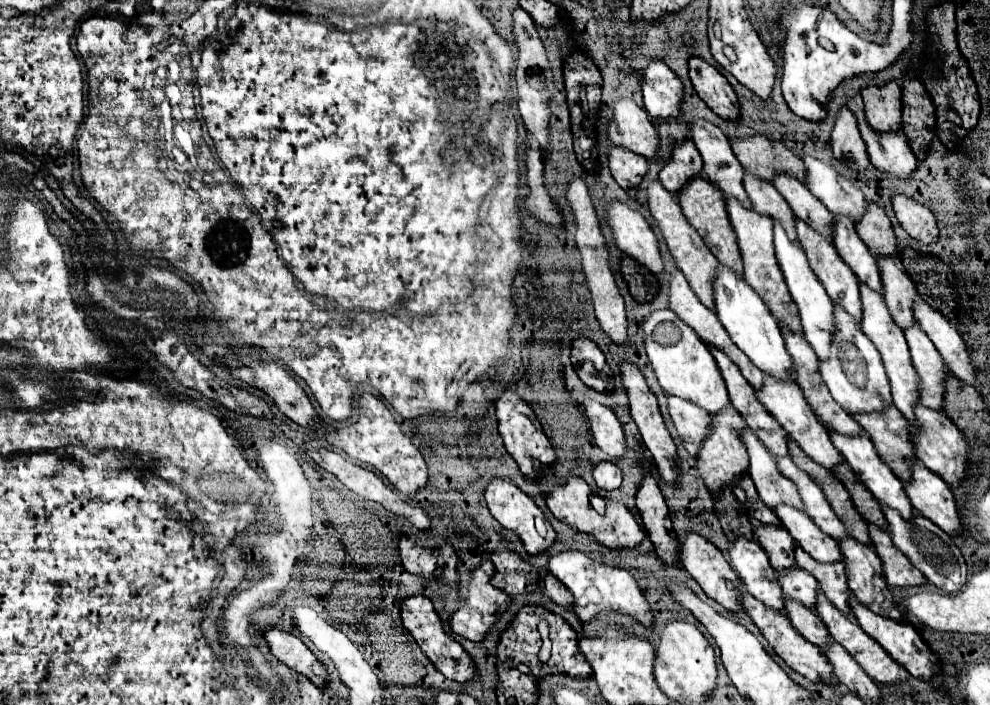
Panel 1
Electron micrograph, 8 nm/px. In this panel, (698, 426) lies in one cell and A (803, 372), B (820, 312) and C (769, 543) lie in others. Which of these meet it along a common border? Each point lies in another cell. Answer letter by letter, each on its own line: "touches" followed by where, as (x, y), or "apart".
A: apart
B: apart
C: apart

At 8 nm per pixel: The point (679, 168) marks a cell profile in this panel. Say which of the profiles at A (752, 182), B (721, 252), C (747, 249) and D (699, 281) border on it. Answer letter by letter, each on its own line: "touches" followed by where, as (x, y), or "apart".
A: apart
B: touches (686, 180)
C: apart
D: touches (666, 187)

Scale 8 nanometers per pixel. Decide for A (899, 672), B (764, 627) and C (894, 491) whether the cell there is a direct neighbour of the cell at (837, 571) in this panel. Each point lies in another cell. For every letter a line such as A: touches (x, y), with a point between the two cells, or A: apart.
A: touches (833, 603)
B: apart
C: apart

